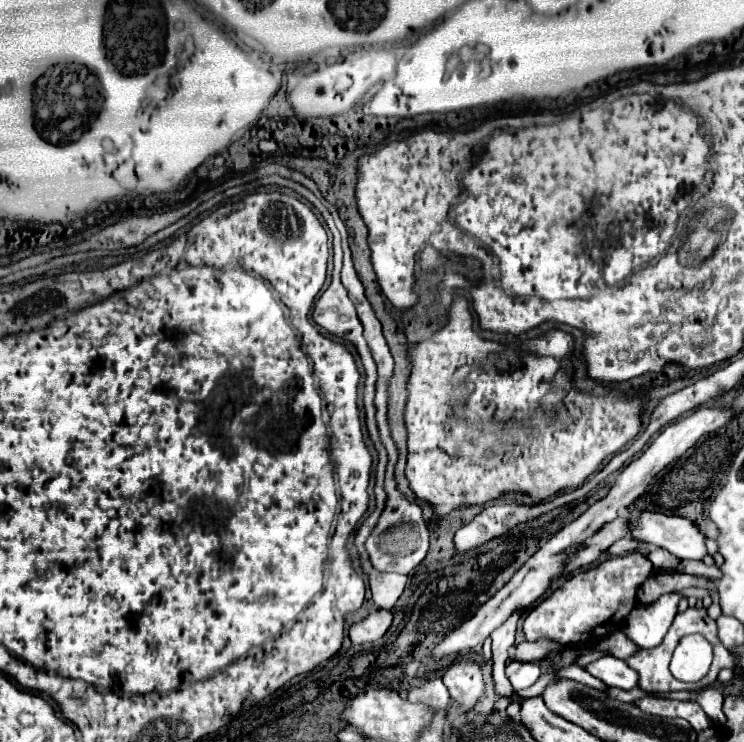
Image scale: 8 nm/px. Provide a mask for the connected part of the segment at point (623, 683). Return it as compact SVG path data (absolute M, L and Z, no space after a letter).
M602 656L596 662L590 662L586 666L586 670L602 680L606 686L616 686L622 690L632 690L638 686L636 680L636 672L632 668L628 668L628 664L624 660L618 660L614 656Z

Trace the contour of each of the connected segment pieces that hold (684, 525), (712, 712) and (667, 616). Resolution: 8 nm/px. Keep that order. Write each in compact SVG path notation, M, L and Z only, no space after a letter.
M648 510L632 512L630 514L630 536L638 542L664 548L680 560L702 560L708 554L706 544L704 544L704 534L690 520L680 518L680 516L666 516L662 512L648 512Z
M709 686L699 691L674 691L674 692L650 692L658 698L676 698L682 702L696 702L704 708L704 712L714 720L716 726L724 726L726 724L726 716L723 712L724 696L722 690L717 686Z
M662 594L648 606L636 606L622 624L622 632L640 648L656 648L668 634L678 612L680 594Z

